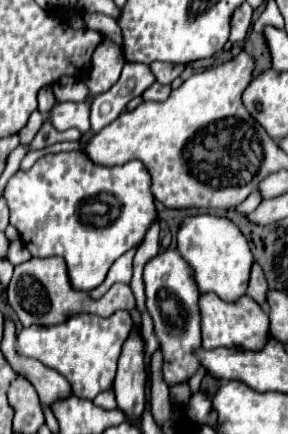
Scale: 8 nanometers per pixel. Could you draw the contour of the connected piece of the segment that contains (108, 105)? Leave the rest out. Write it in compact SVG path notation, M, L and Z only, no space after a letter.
M125 63L119 81L91 103L91 131L99 133L103 127L113 123L125 105L141 95L155 81L151 69L143 63Z

